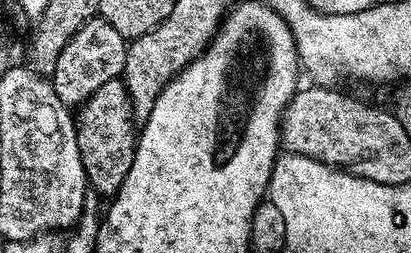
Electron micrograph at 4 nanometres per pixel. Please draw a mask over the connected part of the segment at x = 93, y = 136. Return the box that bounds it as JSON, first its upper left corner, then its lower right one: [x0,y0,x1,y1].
[76,79,138,199]

